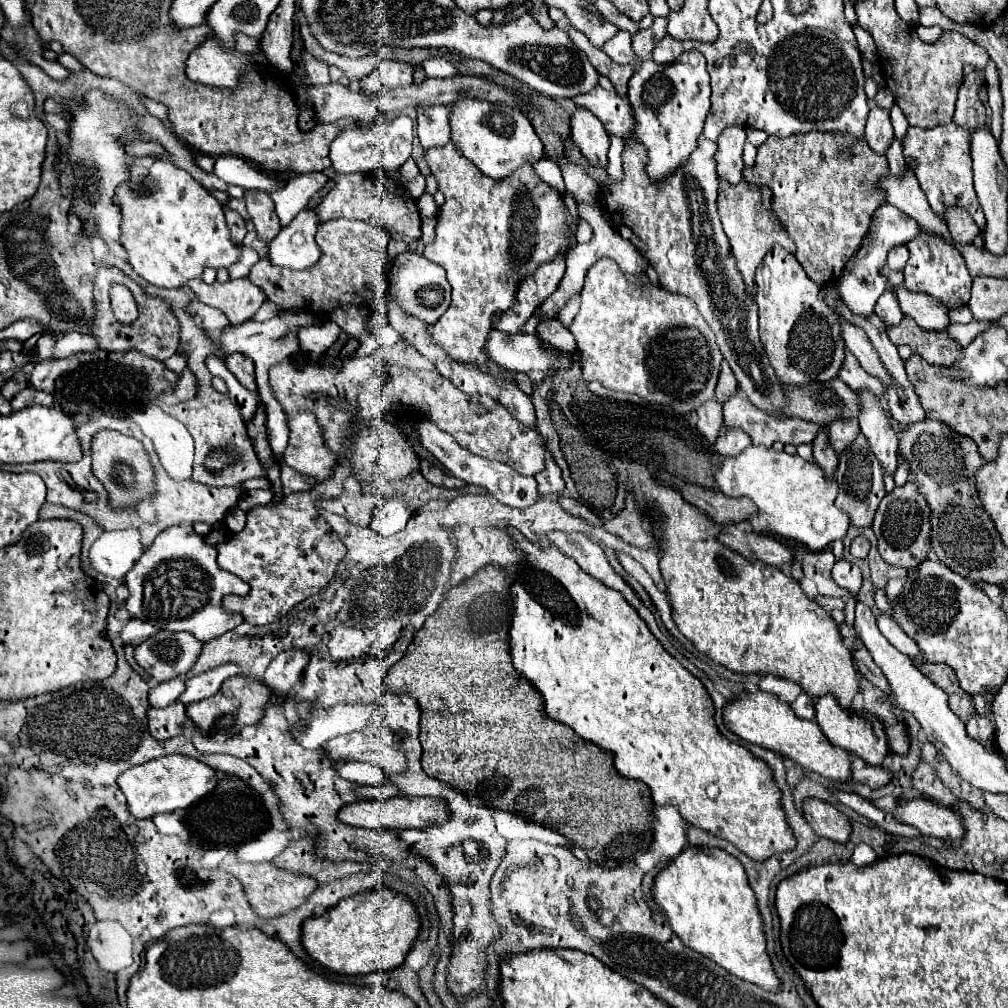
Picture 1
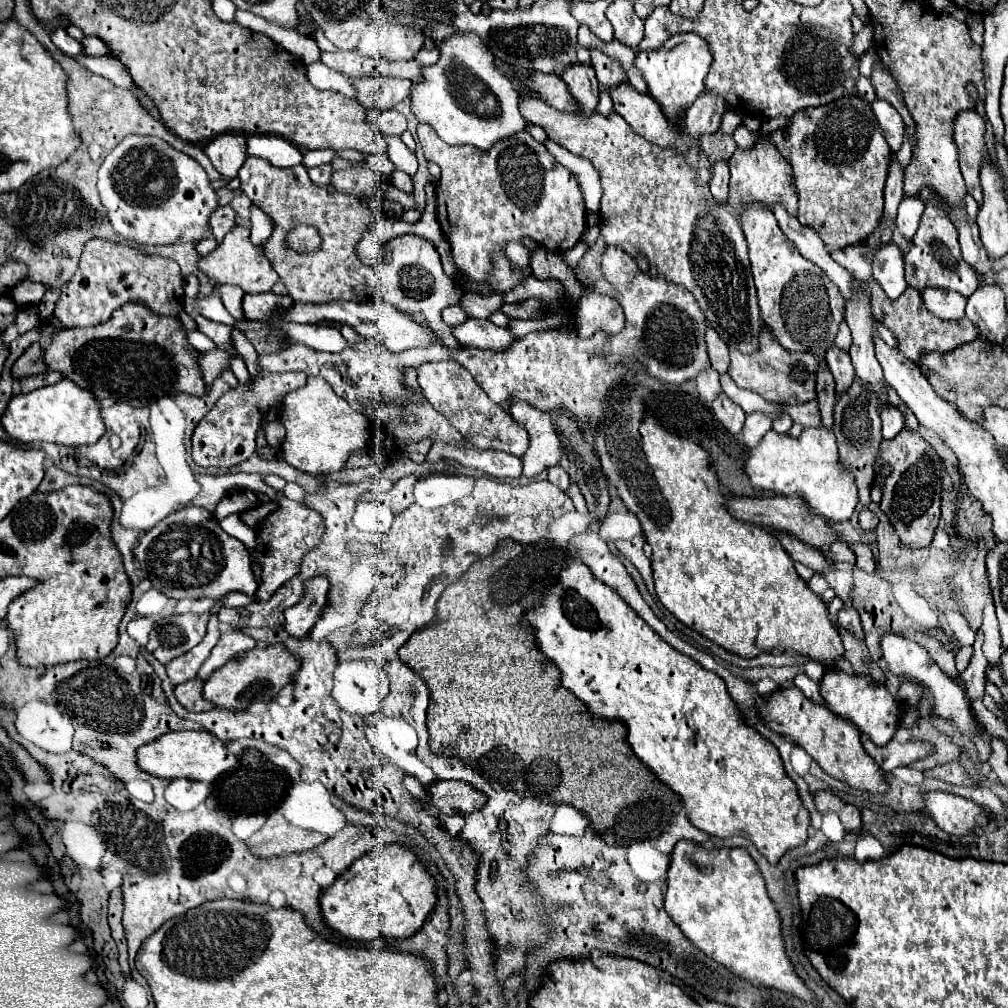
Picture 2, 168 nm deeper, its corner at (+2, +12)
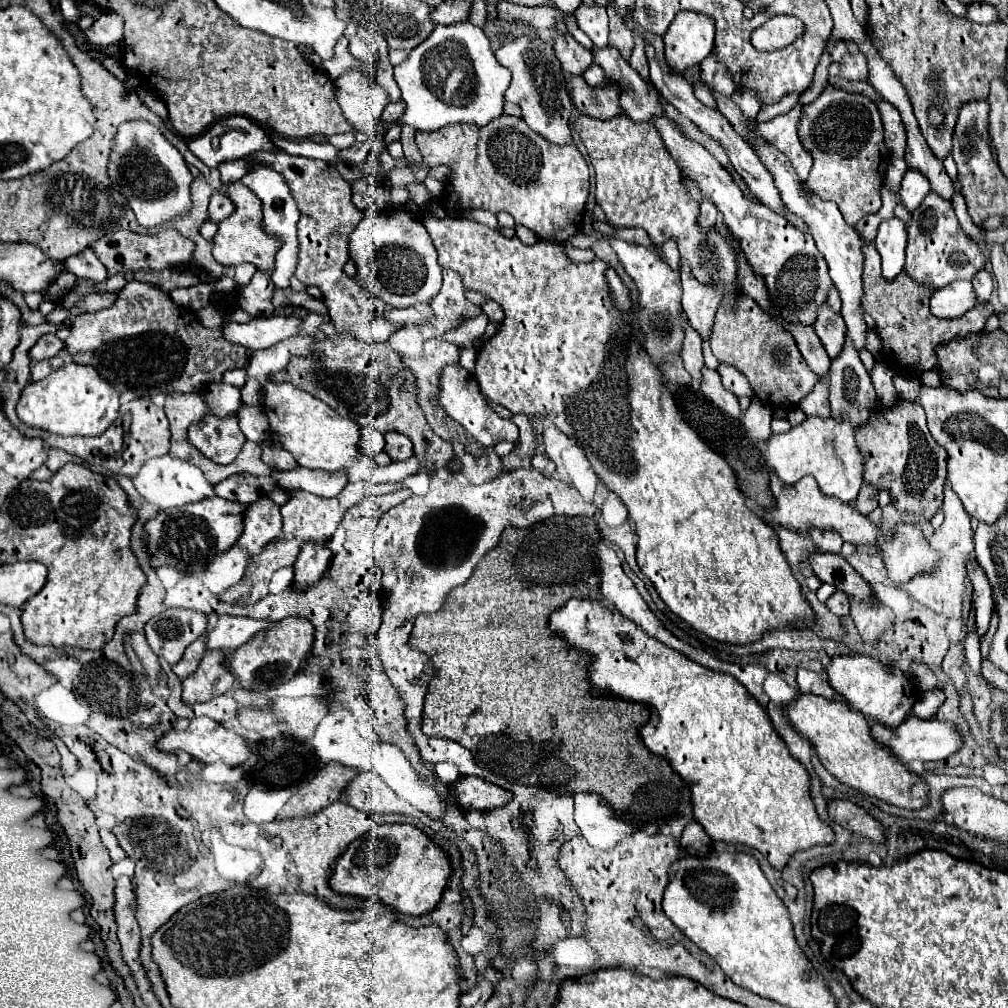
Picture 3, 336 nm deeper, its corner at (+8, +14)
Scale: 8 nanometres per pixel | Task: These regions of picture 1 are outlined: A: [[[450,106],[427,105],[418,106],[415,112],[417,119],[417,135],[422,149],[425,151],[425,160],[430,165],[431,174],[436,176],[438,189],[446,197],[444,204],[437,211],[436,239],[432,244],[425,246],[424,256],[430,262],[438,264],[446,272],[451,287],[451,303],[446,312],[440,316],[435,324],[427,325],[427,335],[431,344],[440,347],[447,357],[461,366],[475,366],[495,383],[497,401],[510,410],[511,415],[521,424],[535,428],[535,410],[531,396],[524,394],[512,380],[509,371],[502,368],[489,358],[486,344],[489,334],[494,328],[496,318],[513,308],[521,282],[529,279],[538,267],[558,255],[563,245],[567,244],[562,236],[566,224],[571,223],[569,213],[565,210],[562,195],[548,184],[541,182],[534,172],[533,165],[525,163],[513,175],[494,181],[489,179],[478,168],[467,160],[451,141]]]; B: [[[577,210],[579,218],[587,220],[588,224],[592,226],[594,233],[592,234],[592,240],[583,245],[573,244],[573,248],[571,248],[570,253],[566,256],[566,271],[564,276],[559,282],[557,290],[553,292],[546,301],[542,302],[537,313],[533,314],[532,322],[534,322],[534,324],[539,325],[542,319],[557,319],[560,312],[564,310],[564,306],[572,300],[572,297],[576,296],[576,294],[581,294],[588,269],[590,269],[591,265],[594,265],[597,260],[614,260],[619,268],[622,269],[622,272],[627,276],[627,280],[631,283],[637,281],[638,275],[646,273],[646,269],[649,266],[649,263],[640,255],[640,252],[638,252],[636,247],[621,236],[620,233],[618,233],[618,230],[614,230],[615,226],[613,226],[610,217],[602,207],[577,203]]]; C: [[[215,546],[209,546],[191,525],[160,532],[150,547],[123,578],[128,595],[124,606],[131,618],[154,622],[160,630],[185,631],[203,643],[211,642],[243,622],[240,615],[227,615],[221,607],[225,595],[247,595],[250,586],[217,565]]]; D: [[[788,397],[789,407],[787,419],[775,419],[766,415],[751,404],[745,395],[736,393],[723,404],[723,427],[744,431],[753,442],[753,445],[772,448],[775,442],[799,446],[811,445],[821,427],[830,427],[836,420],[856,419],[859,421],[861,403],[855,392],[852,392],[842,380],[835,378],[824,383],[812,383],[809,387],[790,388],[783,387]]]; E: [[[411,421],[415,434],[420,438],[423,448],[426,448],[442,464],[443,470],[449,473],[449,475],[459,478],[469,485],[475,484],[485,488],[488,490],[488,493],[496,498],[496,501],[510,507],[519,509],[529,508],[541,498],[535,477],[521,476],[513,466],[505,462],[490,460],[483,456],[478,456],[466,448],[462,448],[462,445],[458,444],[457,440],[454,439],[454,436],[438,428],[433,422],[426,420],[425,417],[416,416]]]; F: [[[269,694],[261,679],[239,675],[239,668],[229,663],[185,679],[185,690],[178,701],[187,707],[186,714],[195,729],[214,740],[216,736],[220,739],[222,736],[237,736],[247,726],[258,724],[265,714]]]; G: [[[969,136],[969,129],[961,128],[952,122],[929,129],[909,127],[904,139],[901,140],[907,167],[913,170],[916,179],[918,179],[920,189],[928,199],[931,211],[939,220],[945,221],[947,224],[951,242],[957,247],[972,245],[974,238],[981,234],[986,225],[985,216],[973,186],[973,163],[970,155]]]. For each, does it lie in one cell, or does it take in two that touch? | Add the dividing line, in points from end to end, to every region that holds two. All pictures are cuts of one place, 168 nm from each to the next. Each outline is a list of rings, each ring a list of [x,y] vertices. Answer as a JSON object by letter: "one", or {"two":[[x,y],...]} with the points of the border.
{"A":{"two":[[451,141],[448,141],[439,148],[430,148],[425,151]]},"B":"one","C":"one","D":{"two":[[788,417],[794,416],[813,421],[821,426]]},"E":"one","F":{"two":[[238,675],[229,677],[216,693],[186,706]]},"G":{"two":[[945,220],[944,214],[951,207],[957,206],[963,209],[981,230]]}}

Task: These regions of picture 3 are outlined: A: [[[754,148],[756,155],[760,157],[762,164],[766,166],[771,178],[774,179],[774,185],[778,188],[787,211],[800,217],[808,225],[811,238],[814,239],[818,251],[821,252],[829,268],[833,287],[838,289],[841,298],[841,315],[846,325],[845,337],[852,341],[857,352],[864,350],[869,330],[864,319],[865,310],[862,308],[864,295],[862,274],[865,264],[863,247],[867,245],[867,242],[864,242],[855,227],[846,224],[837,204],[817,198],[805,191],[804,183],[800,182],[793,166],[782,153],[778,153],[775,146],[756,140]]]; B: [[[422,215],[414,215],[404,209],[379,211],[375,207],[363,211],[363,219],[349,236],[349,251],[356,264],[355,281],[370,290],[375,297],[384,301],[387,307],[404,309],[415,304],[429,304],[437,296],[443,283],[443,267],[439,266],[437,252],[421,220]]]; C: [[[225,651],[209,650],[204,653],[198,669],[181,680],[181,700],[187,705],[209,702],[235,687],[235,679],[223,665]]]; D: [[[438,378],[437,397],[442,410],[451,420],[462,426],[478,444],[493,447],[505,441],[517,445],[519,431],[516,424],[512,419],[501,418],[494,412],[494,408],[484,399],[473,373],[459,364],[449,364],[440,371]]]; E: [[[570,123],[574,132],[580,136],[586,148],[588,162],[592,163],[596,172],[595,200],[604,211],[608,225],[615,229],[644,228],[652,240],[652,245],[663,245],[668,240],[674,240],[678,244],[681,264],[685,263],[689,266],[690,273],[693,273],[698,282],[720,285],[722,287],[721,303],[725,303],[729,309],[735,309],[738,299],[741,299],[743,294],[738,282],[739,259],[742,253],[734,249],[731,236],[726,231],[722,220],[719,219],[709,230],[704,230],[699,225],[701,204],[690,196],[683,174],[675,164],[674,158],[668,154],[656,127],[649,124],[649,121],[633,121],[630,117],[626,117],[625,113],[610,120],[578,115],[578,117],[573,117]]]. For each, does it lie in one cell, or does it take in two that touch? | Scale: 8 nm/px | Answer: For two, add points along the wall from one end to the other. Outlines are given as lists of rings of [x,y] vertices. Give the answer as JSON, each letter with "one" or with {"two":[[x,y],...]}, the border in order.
{"A":"one","B":"one","C":"one","D":"one","E":"one"}

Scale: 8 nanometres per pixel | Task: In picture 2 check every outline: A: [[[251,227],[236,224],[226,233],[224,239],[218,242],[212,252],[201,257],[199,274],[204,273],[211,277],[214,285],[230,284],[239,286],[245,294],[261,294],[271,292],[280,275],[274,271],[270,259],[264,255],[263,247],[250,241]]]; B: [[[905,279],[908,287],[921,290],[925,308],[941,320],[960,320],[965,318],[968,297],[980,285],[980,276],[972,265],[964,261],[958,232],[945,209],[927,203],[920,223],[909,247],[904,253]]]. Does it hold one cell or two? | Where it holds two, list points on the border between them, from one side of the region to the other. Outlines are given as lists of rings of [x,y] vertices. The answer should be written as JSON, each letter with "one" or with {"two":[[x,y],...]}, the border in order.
{"A":"one","B":{"two":[[921,291],[925,287],[942,287],[944,289],[953,289],[967,297]]}}

